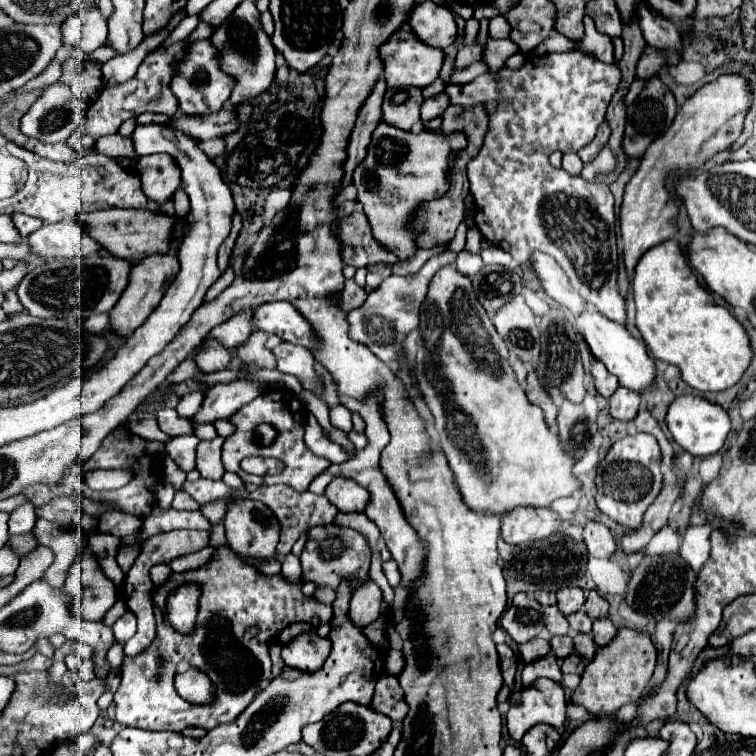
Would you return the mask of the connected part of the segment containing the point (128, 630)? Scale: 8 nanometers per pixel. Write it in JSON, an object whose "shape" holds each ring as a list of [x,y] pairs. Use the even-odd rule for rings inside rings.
{"shape":[[[125,611],[115,623],[113,623],[113,635],[117,641],[129,641],[133,635],[135,635],[135,629],[137,629],[137,621],[135,621],[135,615],[131,611]]]}

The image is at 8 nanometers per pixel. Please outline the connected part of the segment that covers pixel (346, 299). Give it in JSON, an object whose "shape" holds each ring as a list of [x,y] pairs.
{"shape":[[[347,279],[347,281],[345,281],[345,287],[343,287],[341,295],[339,295],[339,307],[341,307],[345,313],[349,313],[351,309],[361,307],[361,305],[365,303],[365,299],[367,299],[365,289],[359,287],[353,279]]]}

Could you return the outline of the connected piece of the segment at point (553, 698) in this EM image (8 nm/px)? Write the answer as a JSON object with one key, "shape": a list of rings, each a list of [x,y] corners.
{"shape":[[[537,679],[533,685],[513,691],[509,697],[511,709],[505,715],[507,731],[515,741],[521,741],[523,733],[537,723],[547,723],[561,729],[565,723],[565,691],[551,679]]]}

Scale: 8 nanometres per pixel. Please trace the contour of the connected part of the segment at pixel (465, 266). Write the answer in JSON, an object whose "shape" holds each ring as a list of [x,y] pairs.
{"shape":[[[461,251],[457,261],[455,261],[455,269],[467,277],[473,277],[479,269],[483,267],[483,261],[481,261],[481,255],[475,255],[475,253],[469,253],[469,251]]]}

